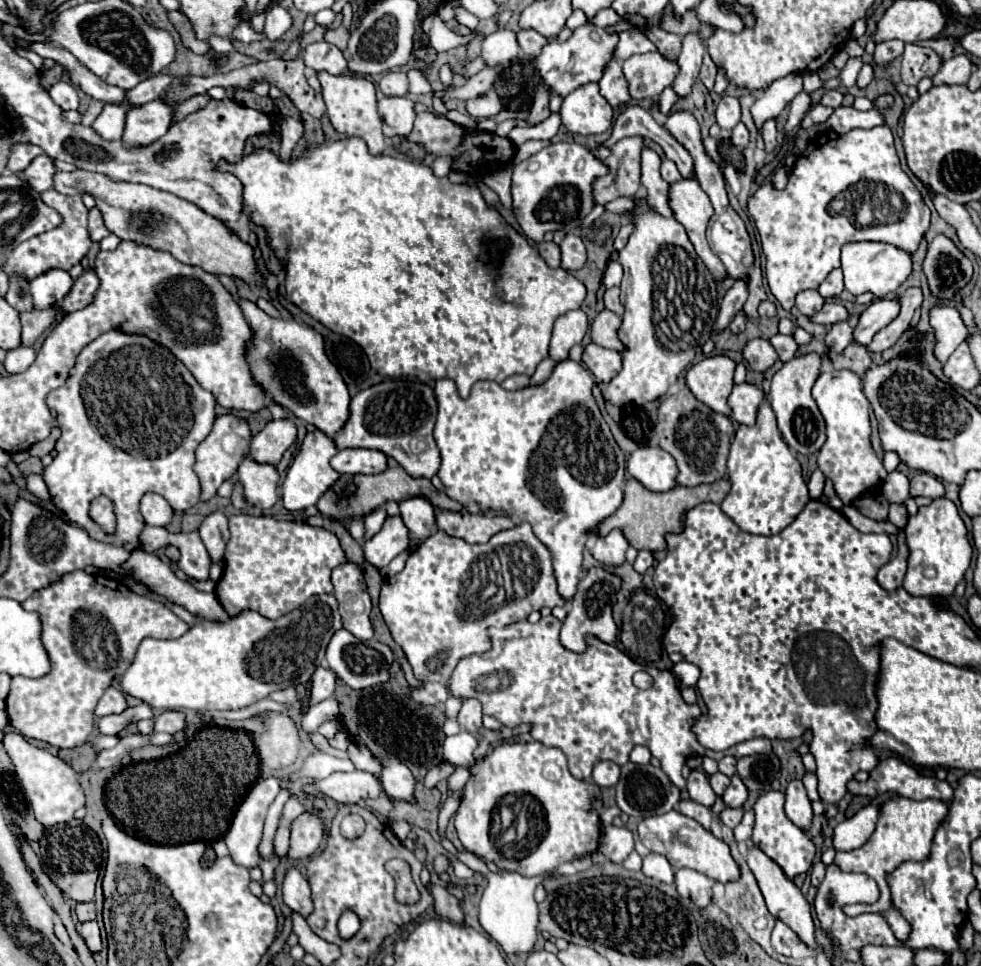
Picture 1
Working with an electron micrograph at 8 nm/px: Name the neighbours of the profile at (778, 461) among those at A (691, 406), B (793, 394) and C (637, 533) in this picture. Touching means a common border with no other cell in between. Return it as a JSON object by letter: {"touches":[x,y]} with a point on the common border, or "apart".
{"A":{"touches":[728,450]},"B":{"touches":[779,429]},"C":{"touches":[728,490]}}

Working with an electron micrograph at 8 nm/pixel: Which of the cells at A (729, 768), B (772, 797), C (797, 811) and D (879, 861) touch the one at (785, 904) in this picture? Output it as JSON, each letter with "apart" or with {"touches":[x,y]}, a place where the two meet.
{"A":"apart","B":{"touches":[772,859]},"C":"apart","D":"apart"}

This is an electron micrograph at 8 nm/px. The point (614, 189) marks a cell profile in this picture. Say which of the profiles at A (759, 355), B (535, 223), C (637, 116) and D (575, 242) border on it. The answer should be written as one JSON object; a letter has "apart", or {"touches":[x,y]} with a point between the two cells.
{"A":"apart","B":{"touches":[596,180]},"C":{"touches":[627,136]},"D":"apart"}

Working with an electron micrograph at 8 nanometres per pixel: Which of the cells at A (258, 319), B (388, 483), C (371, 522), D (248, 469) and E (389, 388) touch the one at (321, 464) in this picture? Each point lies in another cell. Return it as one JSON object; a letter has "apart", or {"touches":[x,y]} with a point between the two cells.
{"A":{"touches":[325,432]},"B":{"touches":[327,489]},"C":"apart","D":{"touches":[279,486]},"E":{"touches":[335,443]}}

